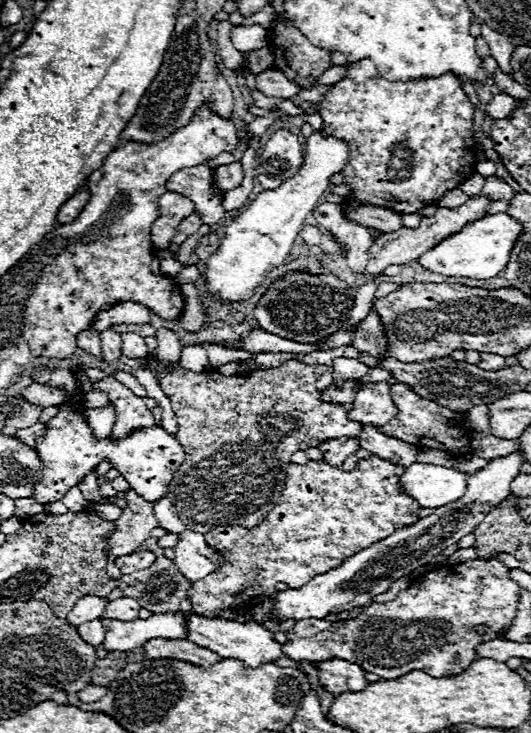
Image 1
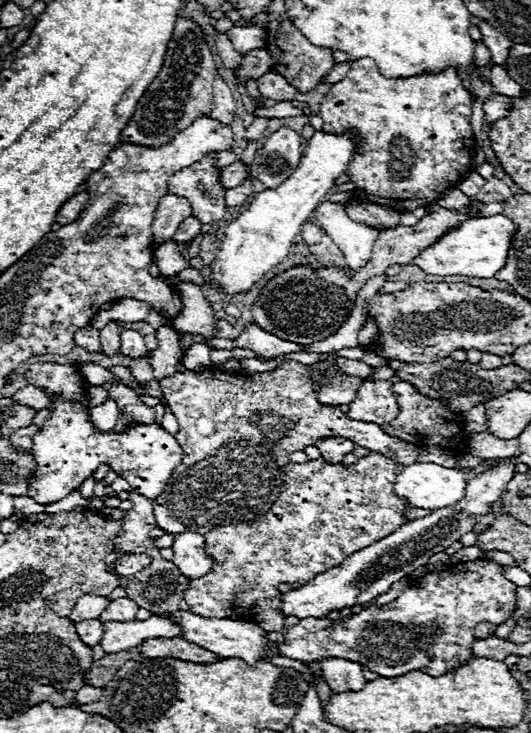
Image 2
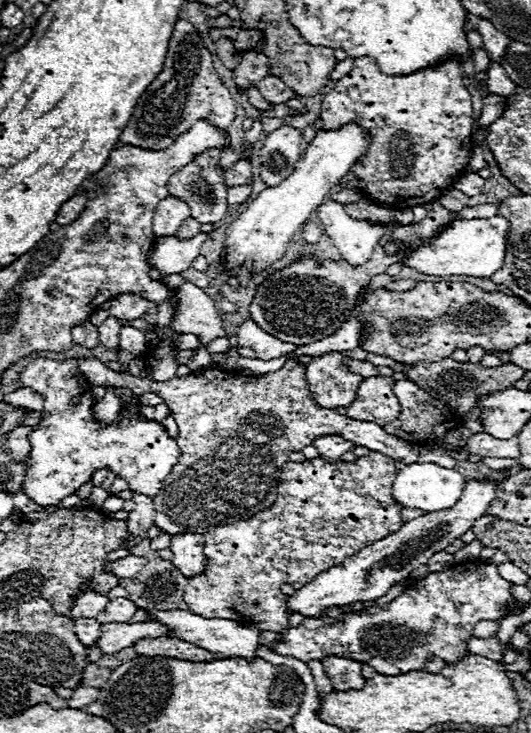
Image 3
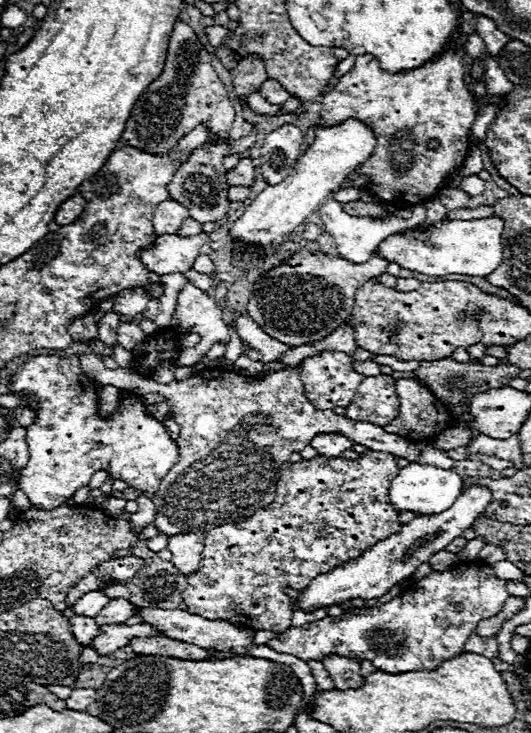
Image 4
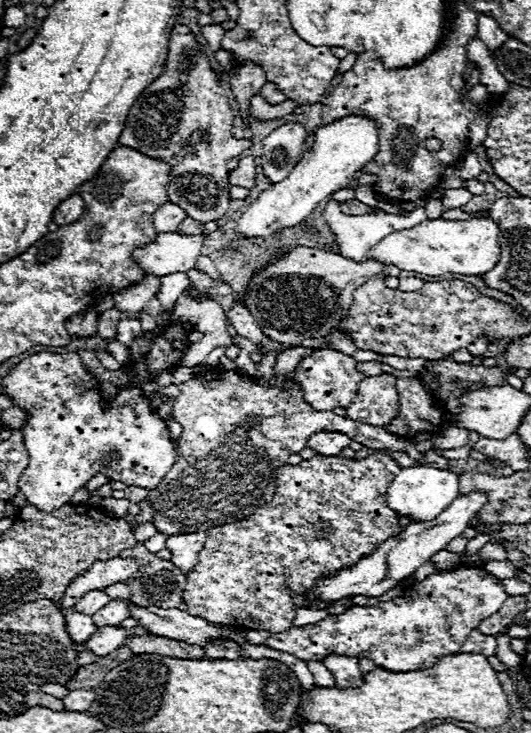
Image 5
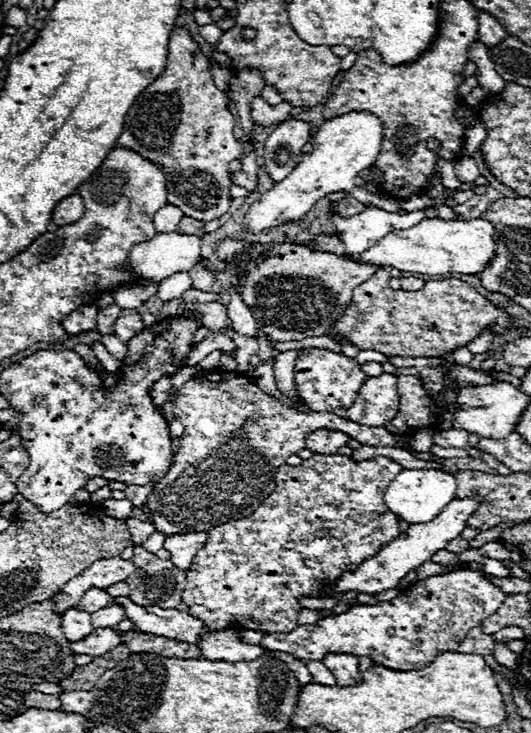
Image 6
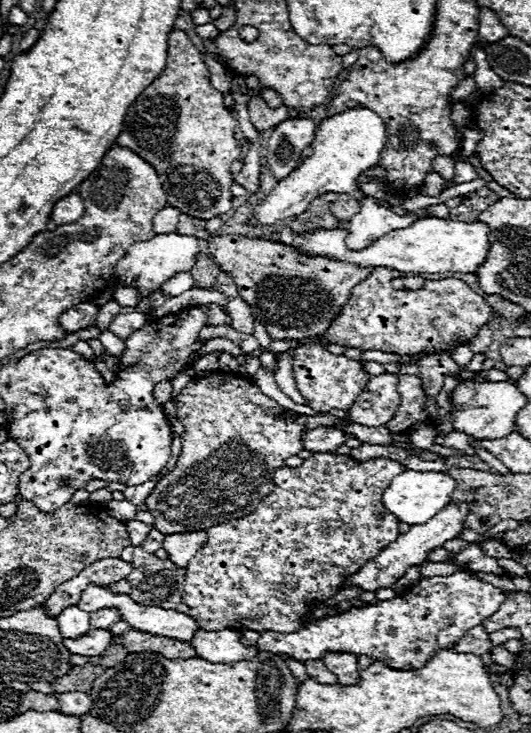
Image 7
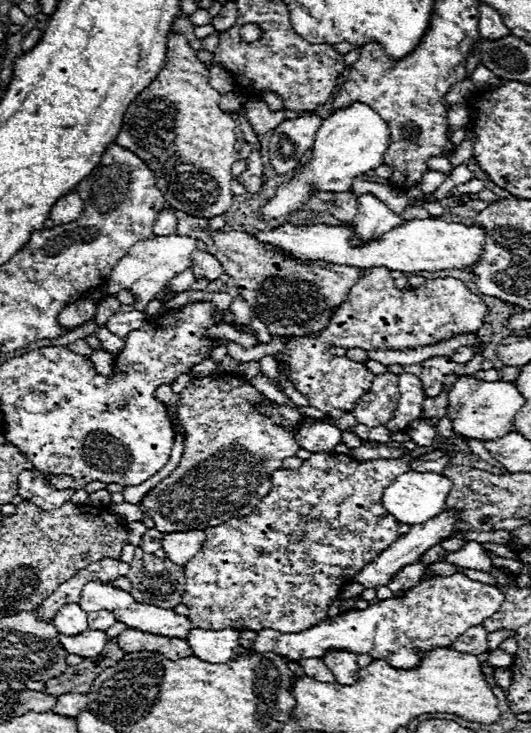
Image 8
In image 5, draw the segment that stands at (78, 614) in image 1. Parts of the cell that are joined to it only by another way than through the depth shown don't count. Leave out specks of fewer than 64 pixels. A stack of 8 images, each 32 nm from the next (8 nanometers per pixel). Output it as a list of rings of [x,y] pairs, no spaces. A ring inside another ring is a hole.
[[[90,590],[90,592],[86,592],[86,594],[80,598],[80,602],[74,606],[74,610],[86,612],[86,614],[92,616],[92,614],[98,612],[100,608],[104,608],[110,600],[112,600],[112,598],[110,598],[104,590]]]

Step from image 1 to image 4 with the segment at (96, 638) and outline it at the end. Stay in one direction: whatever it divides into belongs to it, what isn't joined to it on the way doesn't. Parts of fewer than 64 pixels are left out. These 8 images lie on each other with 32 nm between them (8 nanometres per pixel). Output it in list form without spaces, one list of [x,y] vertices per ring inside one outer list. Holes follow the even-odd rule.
[[[70,614],[68,616],[72,632],[74,632],[74,640],[80,640],[82,646],[90,644],[92,638],[98,634],[100,626],[90,618],[90,616],[78,616],[78,614]]]

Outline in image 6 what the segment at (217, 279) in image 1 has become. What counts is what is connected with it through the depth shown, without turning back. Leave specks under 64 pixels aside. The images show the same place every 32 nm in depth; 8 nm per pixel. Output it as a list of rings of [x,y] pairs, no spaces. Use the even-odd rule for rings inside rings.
[[[348,112],[346,116],[326,120],[314,132],[312,146],[312,152],[302,156],[302,162],[292,170],[288,178],[276,182],[272,190],[268,190],[258,202],[250,206],[250,212],[244,218],[244,226],[250,232],[270,230],[284,222],[296,222],[314,206],[316,200],[324,198],[330,192],[348,192],[363,204],[372,204],[388,212],[397,213],[401,209],[399,201],[380,198],[370,194],[364,187],[355,185],[356,176],[374,164],[382,148],[382,122],[376,120],[374,114]]]

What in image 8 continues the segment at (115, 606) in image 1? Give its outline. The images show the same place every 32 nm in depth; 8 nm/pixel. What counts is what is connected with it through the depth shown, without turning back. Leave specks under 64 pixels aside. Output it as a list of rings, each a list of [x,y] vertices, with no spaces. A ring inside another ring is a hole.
[[[100,610],[100,612],[90,612],[88,614],[88,628],[90,630],[108,630],[114,624],[114,614],[108,610]]]

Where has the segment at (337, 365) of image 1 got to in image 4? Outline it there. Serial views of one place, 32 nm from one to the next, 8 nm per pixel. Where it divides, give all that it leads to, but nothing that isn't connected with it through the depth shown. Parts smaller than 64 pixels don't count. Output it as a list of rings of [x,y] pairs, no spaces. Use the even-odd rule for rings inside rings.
[[[354,362],[354,370],[360,372],[360,374],[372,374],[372,376],[378,376],[380,374],[380,366],[376,362]]]

